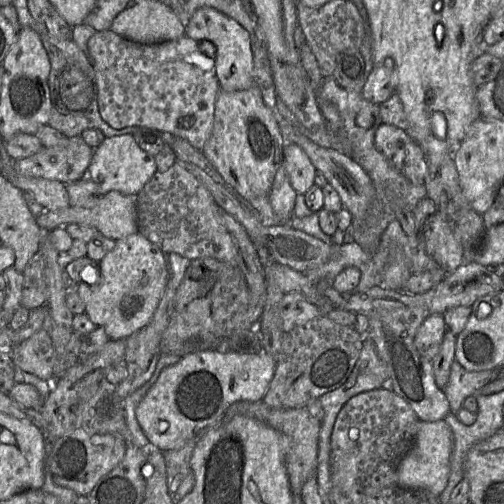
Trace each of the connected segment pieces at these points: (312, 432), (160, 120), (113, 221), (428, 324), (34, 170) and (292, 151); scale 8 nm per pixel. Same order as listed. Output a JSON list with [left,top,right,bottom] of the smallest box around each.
[[221,401,321,497],[88,28,219,150],[36,191,138,241],[414,313,446,360],[15,135,94,184],[283,142,316,193]]

